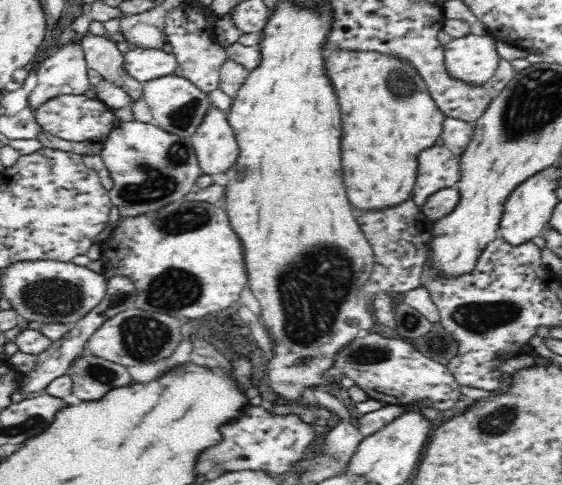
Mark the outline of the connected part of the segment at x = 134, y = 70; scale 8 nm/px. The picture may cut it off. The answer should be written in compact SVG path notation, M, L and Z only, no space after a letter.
M161 46L124 53L122 67L126 75L142 83L175 74L179 69L176 58L164 53Z

